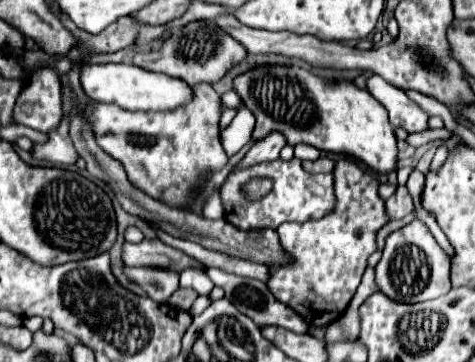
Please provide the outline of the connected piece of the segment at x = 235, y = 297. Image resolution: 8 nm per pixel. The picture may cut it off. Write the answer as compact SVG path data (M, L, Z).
M208 267L206 269L206 275L212 279L214 285L220 285L226 291L226 299L230 303L234 303L240 313L248 315L260 329L270 327L270 325L276 325L276 327L284 327L284 329L294 331L294 333L306 333L308 331L306 321L304 319L298 319L298 315L294 311L290 311L290 307L274 301L274 297L270 297L270 291L266 291L268 287L262 281L240 277L240 275L232 275L232 273L226 273L226 271L218 269L218 267Z

